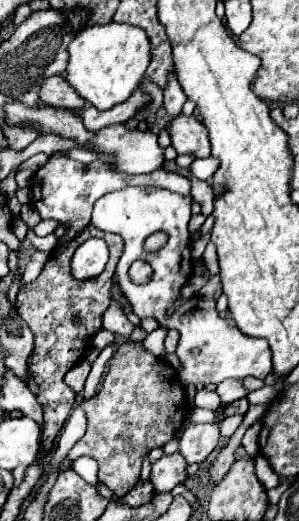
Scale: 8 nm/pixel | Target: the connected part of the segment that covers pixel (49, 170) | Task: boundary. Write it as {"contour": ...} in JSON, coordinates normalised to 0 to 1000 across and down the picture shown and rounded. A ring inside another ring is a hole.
{"contour":[[[187,290],[167,298],[167,305],[107,340],[100,363],[107,363],[107,393],[120,397],[134,417],[181,420],[201,432],[221,432],[214,455],[194,459],[201,470],[221,470],[241,459],[254,459],[254,451],[268,451],[268,443],[281,443],[301,432],[301,409],[308,409],[308,393],[321,382],[334,382],[341,374],[355,374],[368,367],[395,367],[395,363],[415,363],[435,355],[542,359],[542,363],[582,367],[595,374],[635,374],[635,363],[642,363],[642,347],[602,332],[522,324],[488,336],[428,336],[428,332],[388,328],[375,317],[361,321],[341,309],[308,309],[294,317],[281,317],[268,309],[234,305],[214,290]]]}

